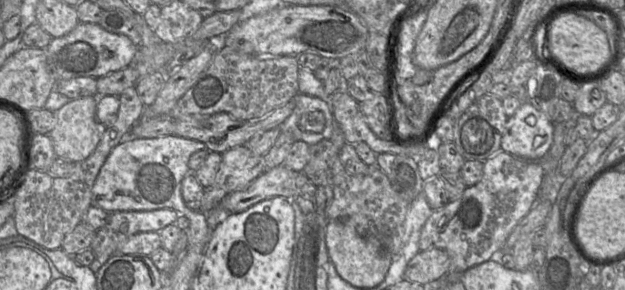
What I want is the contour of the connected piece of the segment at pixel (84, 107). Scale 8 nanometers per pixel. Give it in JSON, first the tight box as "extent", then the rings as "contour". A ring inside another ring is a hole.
{"extent":[49,96,107,162],"contour":[[[97,96],[82,97],[69,101],[56,111],[56,125],[49,136],[58,158],[82,162],[94,152],[107,129],[96,117],[97,103]]]}

